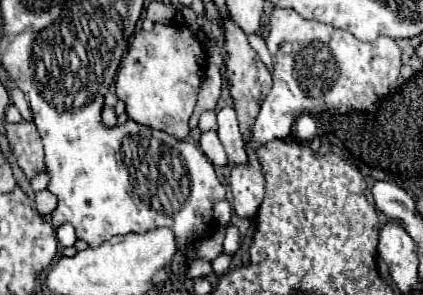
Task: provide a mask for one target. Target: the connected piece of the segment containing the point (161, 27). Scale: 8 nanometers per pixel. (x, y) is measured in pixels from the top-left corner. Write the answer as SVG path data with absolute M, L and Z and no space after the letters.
M156 22L152 30L134 32L116 76L116 92L126 104L128 118L154 130L162 130L174 138L186 138L188 120L200 92L204 64L204 48L196 34L184 24Z

